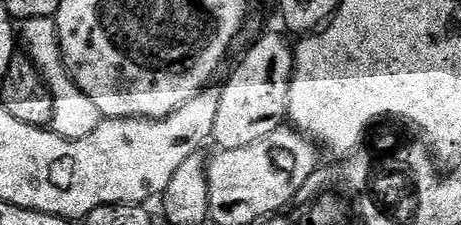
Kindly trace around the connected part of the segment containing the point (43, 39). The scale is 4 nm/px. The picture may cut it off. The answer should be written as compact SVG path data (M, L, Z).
M37 17L21 26L20 37L21 40L22 37L26 40L25 52L38 64L42 78L54 96L54 125L57 133L67 137L69 141L75 141L96 131L96 127L104 119L103 115L96 107L96 103L92 103L92 99L88 99L88 95L80 91L80 87L66 70L66 64L62 61L62 48L58 42L57 24L49 17Z

